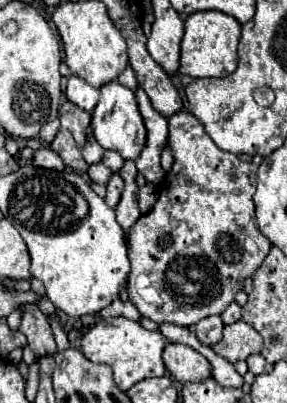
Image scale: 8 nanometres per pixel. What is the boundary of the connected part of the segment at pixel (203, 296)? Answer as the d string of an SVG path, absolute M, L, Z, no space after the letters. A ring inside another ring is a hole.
M176 112L168 118L170 146L174 154L172 170L166 174L164 188L160 190L158 202L146 216L140 216L128 240L128 258L132 264L128 286L134 290L134 282L140 274L148 274L152 286L160 296L158 306L142 302L140 296L130 296L142 316L154 322L168 322L176 326L192 326L212 314L222 314L234 296L242 290L246 278L250 278L262 260L268 256L270 240L260 234L254 216L252 196L256 192L256 170L254 162L242 162L236 154L222 152L212 138L206 134L200 120L190 112Z

